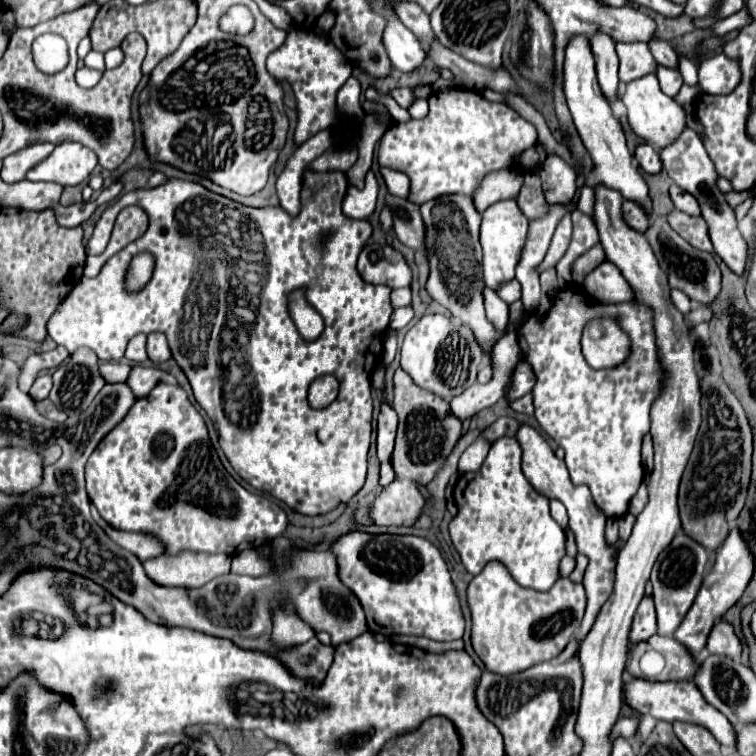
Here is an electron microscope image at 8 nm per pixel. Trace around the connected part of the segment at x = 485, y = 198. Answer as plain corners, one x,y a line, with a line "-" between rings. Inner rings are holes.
513,166
505,170
491,172
489,176
481,178
481,184
477,186
477,192
473,192
473,202
483,212
487,206
491,206
497,200
503,198
517,198
519,190
523,186
523,170

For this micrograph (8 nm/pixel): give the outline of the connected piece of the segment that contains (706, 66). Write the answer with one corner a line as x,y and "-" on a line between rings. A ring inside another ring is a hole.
725,54
705,58
699,66
699,84
707,94
731,94
741,82
739,60

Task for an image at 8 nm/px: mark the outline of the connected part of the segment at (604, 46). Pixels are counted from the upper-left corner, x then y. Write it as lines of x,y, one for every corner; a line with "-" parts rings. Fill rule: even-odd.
595,32
589,36
589,44
591,44
591,52
595,58
595,68
597,68
597,78
599,78
599,86
605,94
605,98
609,102
617,100
617,52
615,52
615,40
605,34
605,32

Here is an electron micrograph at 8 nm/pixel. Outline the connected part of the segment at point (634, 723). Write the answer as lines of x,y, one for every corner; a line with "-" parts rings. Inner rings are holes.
621,718
612,729
611,742
613,743
619,736
632,737
637,734
637,730
639,730
639,718

